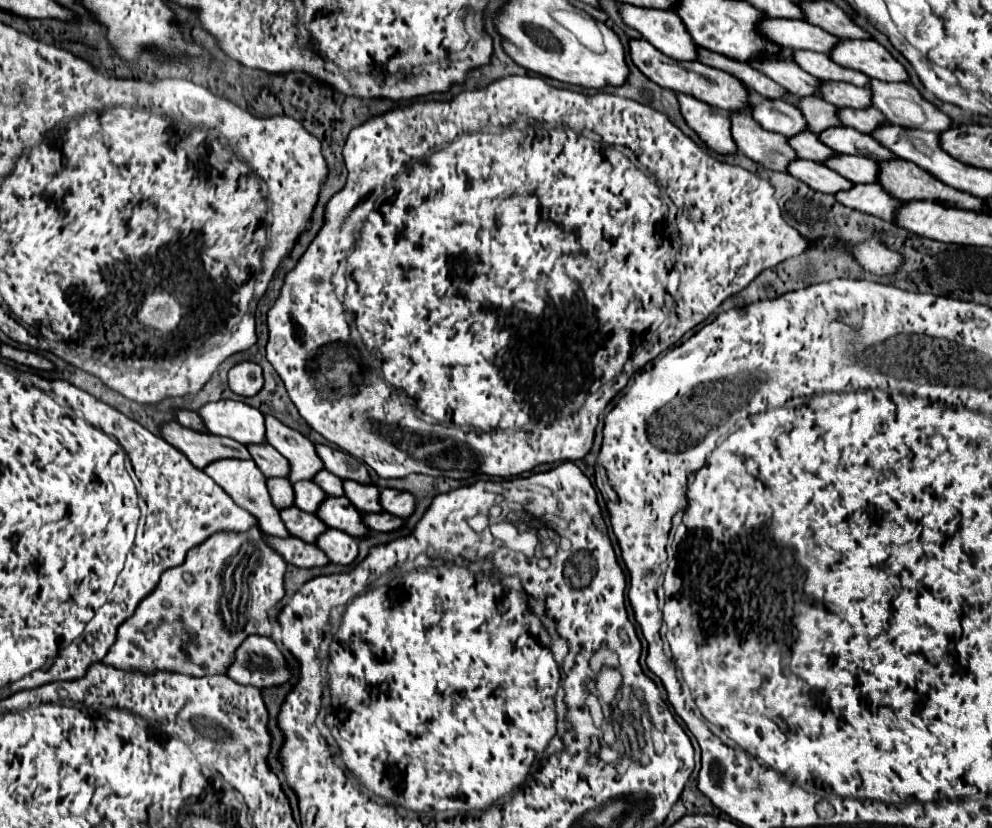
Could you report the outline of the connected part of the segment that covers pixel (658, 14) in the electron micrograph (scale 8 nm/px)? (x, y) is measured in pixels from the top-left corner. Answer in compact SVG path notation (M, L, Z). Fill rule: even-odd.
M637 6L619 8L621 18L627 26L635 28L647 42L651 42L657 50L675 60L697 60L697 44L687 32L685 24L677 16L677 12L669 10L647 10Z

